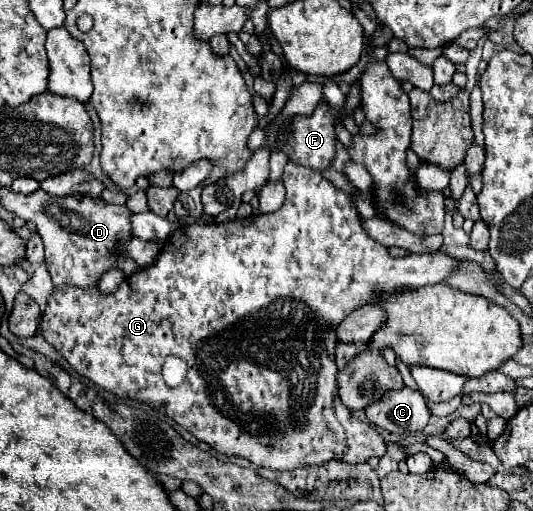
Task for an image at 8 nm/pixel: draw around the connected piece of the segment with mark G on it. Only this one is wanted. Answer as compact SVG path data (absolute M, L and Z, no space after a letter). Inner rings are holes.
M285 165L285 173L281 181L287 189L287 199L279 211L267 213L267 215L253 215L245 219L233 219L227 223L183 225L165 241L161 255L151 267L139 269L135 275L127 277L119 285L119 289L111 295L101 295L97 287L91 287L91 289L57 287L51 295L51 301L47 303L41 329L45 339L51 345L55 345L55 349L71 363L71 367L77 373L85 375L87 379L91 379L105 391L115 393L117 397L129 397L129 399L155 403L163 407L169 405L169 417L181 427L185 427L187 431L191 431L199 441L209 443L217 453L239 455L249 459L257 467L267 467L275 471L291 471L303 465L321 465L331 459L345 459L345 457L347 457L347 463L365 463L373 455L383 457L387 453L387 443L375 425L353 417L353 413L339 401L339 385L337 385L339 367L335 365L335 347L337 347L335 327L351 311L355 311L361 305L379 301L381 295L391 295L391 293L395 295L405 289L413 291L425 285L441 283L453 271L453 267L459 265L459 259L447 257L443 253L413 253L407 257L393 257L389 255L389 249L385 245L373 241L363 229L363 219L355 209L353 197L337 189L321 173L315 173L313 169L303 169L301 165ZM169 355L181 357L189 367L187 377L179 387L167 387L161 375L165 357Z

